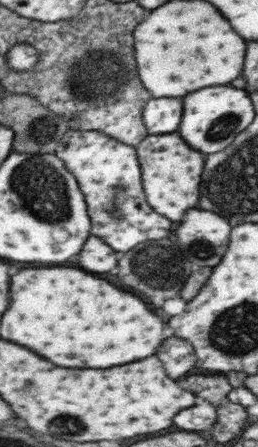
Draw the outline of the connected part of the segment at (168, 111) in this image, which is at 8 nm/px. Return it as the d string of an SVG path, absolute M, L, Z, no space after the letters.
M151 99L147 101L147 113L143 113L143 121L147 121L147 133L171 133L177 129L181 117L181 99Z

